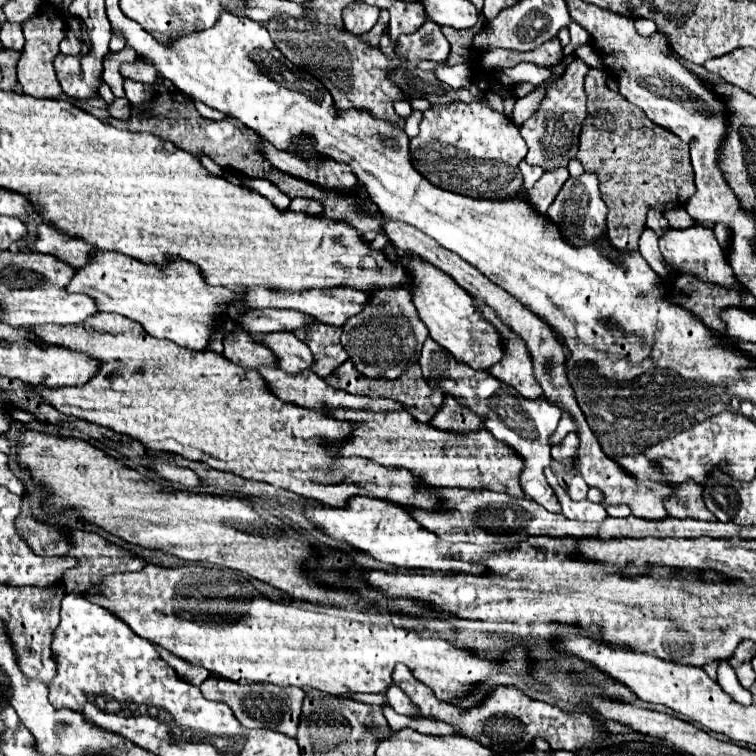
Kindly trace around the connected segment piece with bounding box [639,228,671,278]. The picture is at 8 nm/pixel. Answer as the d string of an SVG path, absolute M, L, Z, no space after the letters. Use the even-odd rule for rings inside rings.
M645 228L643 234L641 234L641 240L639 240L639 252L641 256L647 260L647 264L661 276L661 278L669 278L671 274L671 268L669 264L665 264L661 252L659 252L659 236L657 232Z

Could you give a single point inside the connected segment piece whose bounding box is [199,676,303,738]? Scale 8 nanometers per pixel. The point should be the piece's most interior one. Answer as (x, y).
(255, 705)

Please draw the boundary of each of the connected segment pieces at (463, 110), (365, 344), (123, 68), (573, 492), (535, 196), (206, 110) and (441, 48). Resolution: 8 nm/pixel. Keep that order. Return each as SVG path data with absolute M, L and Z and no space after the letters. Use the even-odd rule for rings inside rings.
M483 102L431 104L423 112L421 132L411 138L413 166L435 186L469 198L513 200L521 196L523 176L519 164L525 160L525 154L527 144L519 128ZM467 136L471 136L471 142Z
M381 288L359 314L345 322L341 344L361 374L395 380L419 360L427 336L429 332L411 304L411 292L405 288Z
M137 58L133 64L121 64L119 72L123 78L131 78L131 80L139 80L145 84L153 84L157 78L157 70L153 68L153 64L147 64L145 60Z
M579 474L569 482L569 486L567 486L567 494L569 494L569 498L571 500L583 500L587 498L587 490L589 490L589 486L585 484L585 481Z
M557 170L557 172L545 172L537 184L529 190L525 190L527 194L527 202L533 206L535 212L539 214L547 214L547 208L551 206L551 202L555 200L557 192L561 190L561 186L567 182L569 172L567 170Z
M192 99L197 111L199 114L206 119L210 120L223 120L225 118L225 114L221 114L221 112L217 112L217 110L207 106L203 102L197 100L197 99Z
M425 20L425 24L413 34L401 34L397 42L399 42L397 50L399 58L411 64L421 60L443 62L449 56L449 42L443 36L441 26L433 24L431 20Z

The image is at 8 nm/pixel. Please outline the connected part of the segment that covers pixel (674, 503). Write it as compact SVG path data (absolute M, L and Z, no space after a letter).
M681 484L673 490L673 498L665 500L665 508L669 512L669 516L685 520L685 518L693 518L693 520L709 520L715 522L717 518L707 510L705 502L703 502L703 488L699 484Z

